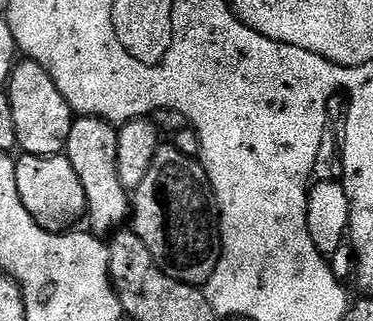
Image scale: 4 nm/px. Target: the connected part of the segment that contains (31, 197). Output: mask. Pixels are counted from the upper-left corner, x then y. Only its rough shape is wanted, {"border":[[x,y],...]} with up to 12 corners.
{"border":[[66,155],[16,160],[25,211],[66,234],[87,212]]}

